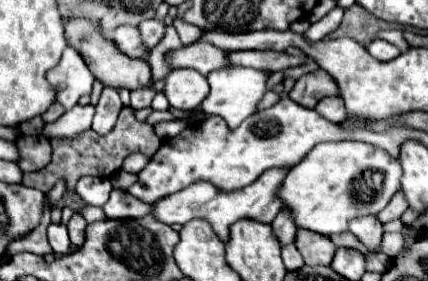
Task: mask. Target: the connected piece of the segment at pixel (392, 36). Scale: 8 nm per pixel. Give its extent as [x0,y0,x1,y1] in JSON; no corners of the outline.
[376,30,410,52]

